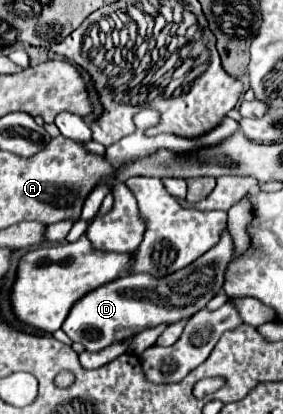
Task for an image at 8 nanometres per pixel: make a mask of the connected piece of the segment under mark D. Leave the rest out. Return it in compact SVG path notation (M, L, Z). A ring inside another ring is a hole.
M227 229L221 233L221 241L187 269L161 279L145 273L117 277L117 281L109 281L109 285L101 285L101 289L93 289L93 293L85 293L85 297L81 297L69 311L61 329L71 337L71 341L83 343L87 351L99 351L113 341L121 341L159 323L175 323L183 317L191 317L221 291L229 261L233 261L233 239Z

